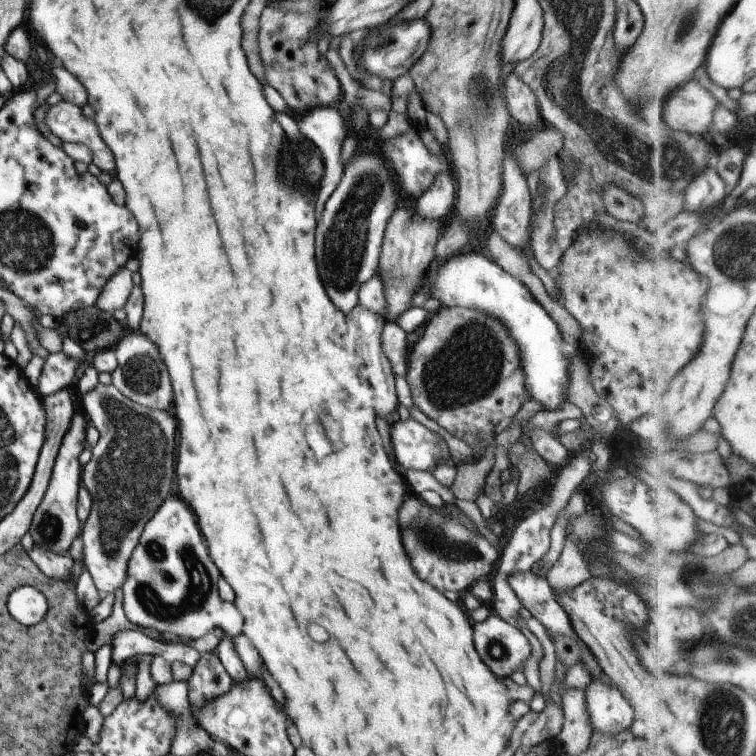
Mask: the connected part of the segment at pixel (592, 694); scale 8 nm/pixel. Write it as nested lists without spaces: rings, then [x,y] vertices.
[[[603,671],[600,674],[602,678],[594,678],[584,689],[586,712],[590,716],[592,731],[602,732],[602,734],[620,734],[632,728],[636,711],[624,698],[622,690],[616,688]]]

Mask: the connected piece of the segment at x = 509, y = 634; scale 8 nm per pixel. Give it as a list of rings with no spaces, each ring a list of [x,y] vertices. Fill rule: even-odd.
[[[490,614],[483,622],[474,622],[474,640],[480,658],[496,676],[510,677],[512,672],[523,670],[524,663],[532,654],[528,638],[519,628],[512,626],[498,614]]]

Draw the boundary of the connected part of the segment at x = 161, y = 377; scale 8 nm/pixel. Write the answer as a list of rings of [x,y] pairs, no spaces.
[[[129,330],[118,340],[114,347],[117,365],[111,372],[111,383],[129,398],[132,402],[148,408],[158,408],[158,410],[170,410],[172,404],[172,386],[170,386],[170,376],[168,370],[160,358],[158,348],[154,342],[150,342],[144,334],[137,334]]]

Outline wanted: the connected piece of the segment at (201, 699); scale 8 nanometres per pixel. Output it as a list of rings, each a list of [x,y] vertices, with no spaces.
[[[202,653],[202,658],[194,666],[188,681],[189,703],[200,708],[212,698],[228,692],[232,688],[232,682],[232,677],[216,654]]]

